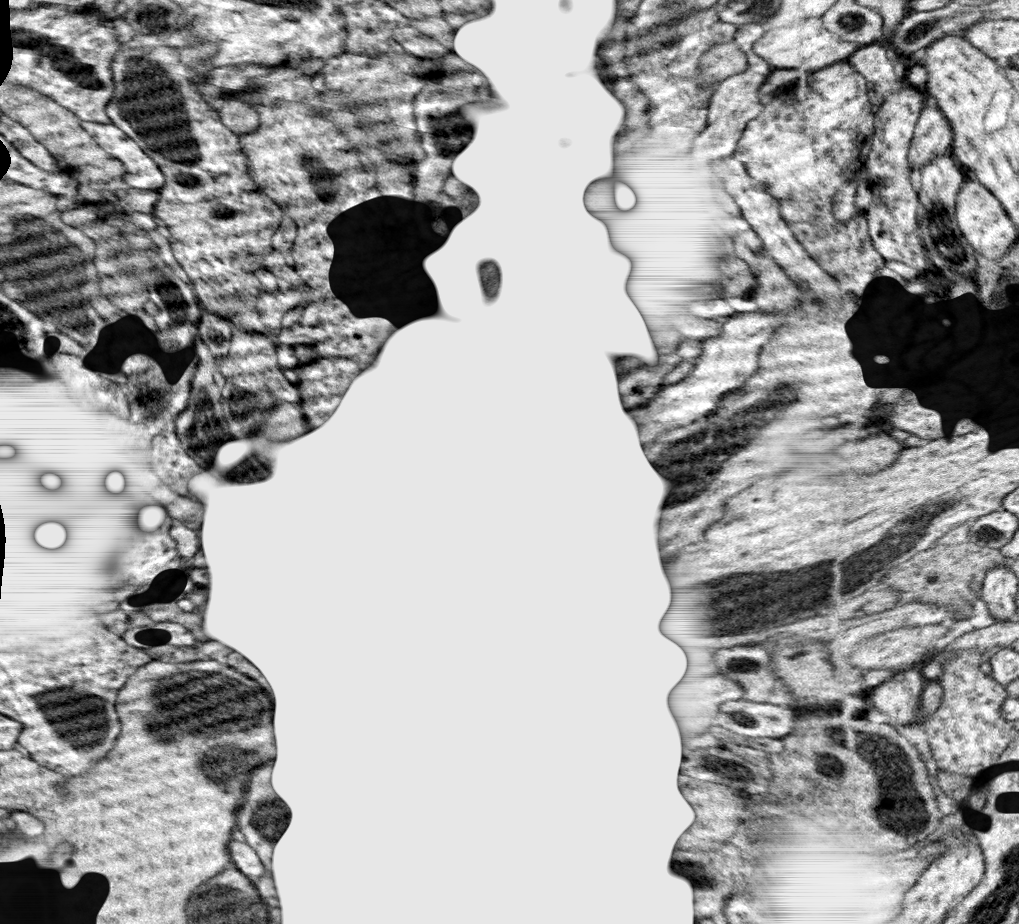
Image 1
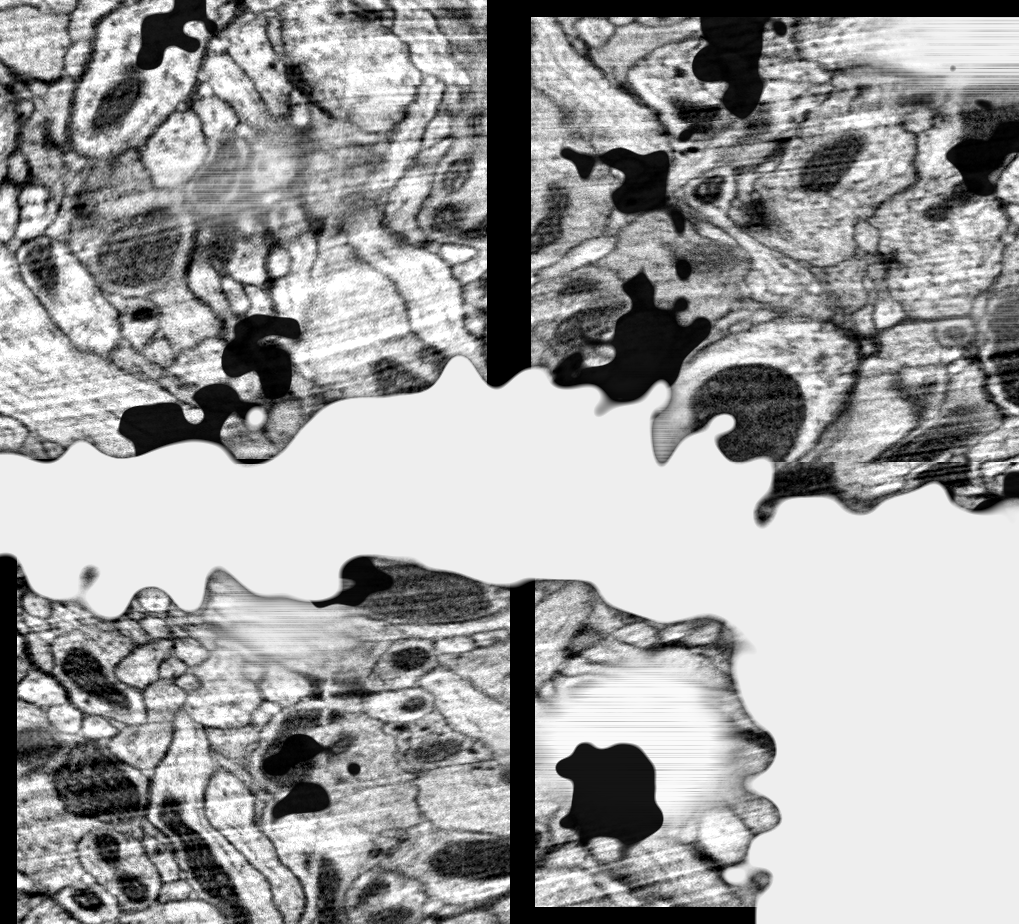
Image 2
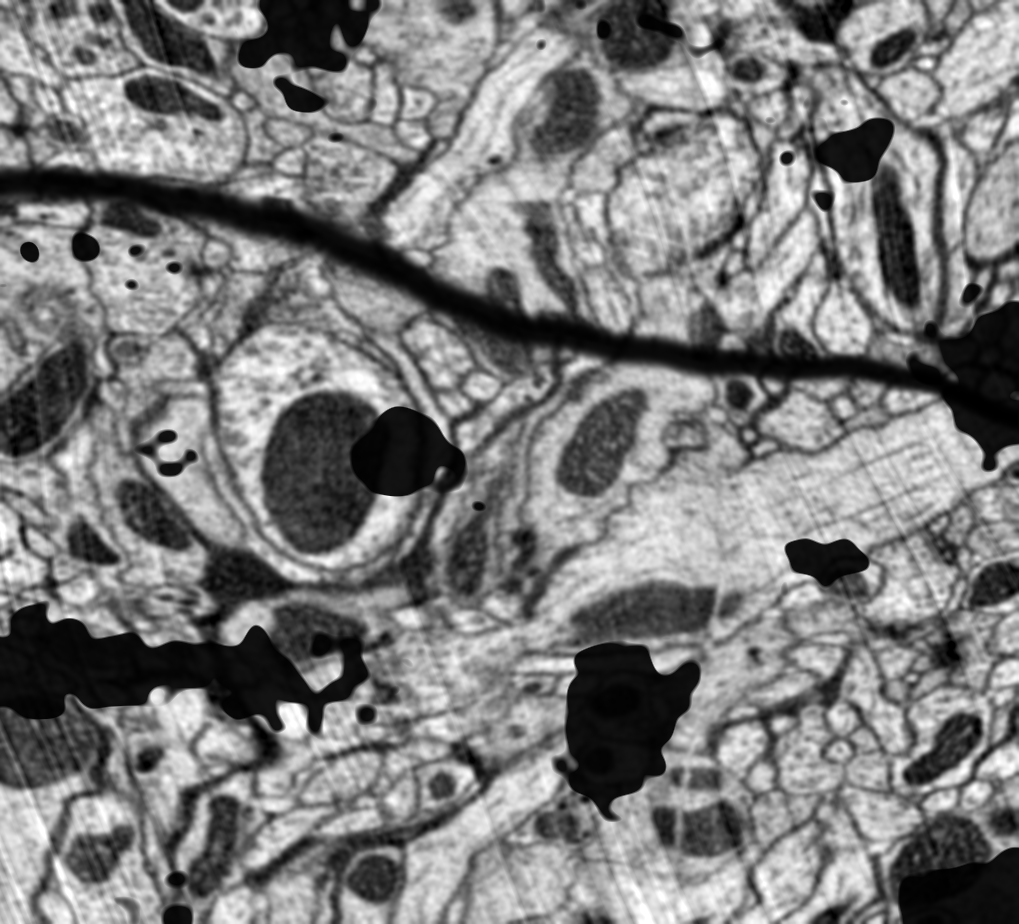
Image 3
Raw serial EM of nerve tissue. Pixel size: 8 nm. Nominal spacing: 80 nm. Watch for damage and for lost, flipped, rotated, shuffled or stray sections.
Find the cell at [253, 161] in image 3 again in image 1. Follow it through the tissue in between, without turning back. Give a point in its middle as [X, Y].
[367, 23]

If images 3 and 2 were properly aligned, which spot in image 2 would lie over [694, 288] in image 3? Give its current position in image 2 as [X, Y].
[332, 143]

